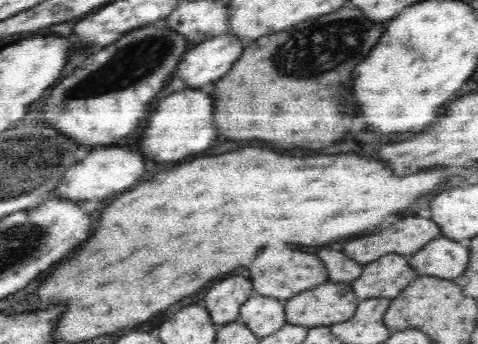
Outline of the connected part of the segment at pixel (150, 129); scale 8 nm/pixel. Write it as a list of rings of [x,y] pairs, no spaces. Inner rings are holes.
[[[187,87],[180,93],[175,92],[157,103],[155,113],[150,113],[141,124],[143,137],[140,137],[140,142],[137,143],[146,159],[159,163],[179,161],[185,159],[187,155],[201,153],[215,143],[217,125],[213,115],[213,97],[205,91],[208,89]]]

